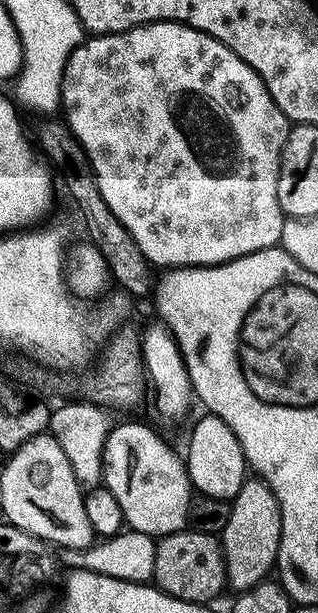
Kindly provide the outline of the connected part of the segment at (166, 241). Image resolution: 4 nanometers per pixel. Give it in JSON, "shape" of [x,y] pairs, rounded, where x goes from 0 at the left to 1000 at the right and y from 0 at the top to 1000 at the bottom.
{"shape":[[[465,36],[456,42],[421,42],[412,49],[393,49],[374,55],[311,55],[274,60],[226,83],[217,98],[208,101],[208,109],[195,119],[189,179],[192,184],[208,184],[201,188],[208,204],[217,206],[248,235],[261,238],[261,245],[286,264],[299,281],[302,300],[311,303],[314,320],[327,323],[327,331],[362,347],[365,357],[377,359],[377,364],[412,382],[415,392],[437,401],[440,411],[459,419],[475,436],[689,434],[695,427],[726,427],[736,421],[764,421],[792,411],[818,411],[830,405],[884,396],[893,351],[881,339],[881,326],[874,325],[874,289],[881,287],[881,268],[887,266],[887,245],[899,238],[899,222],[912,217],[915,201],[893,189],[893,183],[881,183],[881,176],[868,176],[868,170],[855,163],[843,144],[824,135],[818,122],[780,104],[767,104],[767,98],[755,98],[755,91],[742,91],[742,85],[730,85],[714,75],[692,72],[692,65],[679,65],[616,46],[585,42],[572,36]]]}

